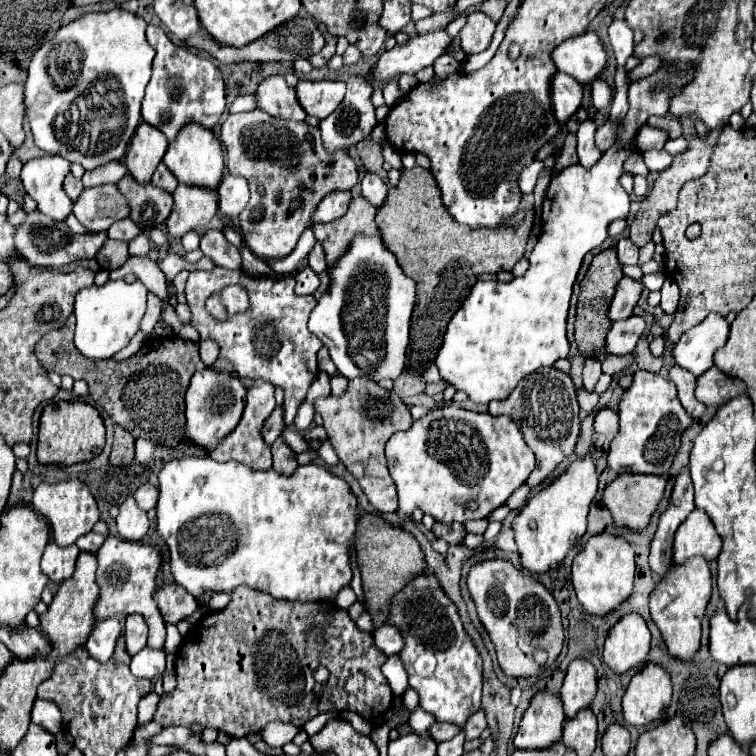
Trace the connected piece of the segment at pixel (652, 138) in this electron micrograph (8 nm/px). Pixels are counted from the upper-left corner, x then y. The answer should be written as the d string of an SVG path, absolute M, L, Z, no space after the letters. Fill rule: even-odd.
M642 126L638 130L638 136L636 136L636 148L640 152L648 152L648 150L662 150L664 144L666 144L668 136L666 132L662 130L656 130L656 128L648 128L648 126Z

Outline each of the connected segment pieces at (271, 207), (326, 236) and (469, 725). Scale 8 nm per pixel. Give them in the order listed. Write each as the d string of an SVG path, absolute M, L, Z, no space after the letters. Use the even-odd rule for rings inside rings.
M262 110L244 112L244 114L228 114L220 132L222 146L226 150L226 168L234 176L244 176L250 184L252 198L244 212L238 216L242 236L246 246L264 260L270 258L286 258L304 232L304 228L312 222L314 208L318 208L320 200L334 190L352 190L358 184L358 170L348 152L326 152L322 148L322 136L318 128L308 126L306 122L290 122L278 120Z
M358 196L350 202L350 208L342 218L328 224L314 224L314 234L326 252L328 264L334 264L334 260L346 252L346 248L354 242L354 236L370 236L370 232L378 230L374 214L376 208Z
M478 710L476 714L472 714L464 726L464 738L466 740L474 740L474 738L480 738L482 730L486 728L486 720L484 720L484 712Z

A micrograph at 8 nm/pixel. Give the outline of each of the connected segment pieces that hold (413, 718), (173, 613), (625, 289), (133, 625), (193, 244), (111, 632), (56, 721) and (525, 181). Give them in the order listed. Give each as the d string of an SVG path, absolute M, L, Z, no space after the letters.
M418 708L416 712L412 712L410 718L408 718L408 726L410 726L416 734L424 734L424 732L430 728L430 724L434 724L434 722L436 722L434 716L426 714L422 708Z
M164 584L154 592L154 600L166 624L176 624L196 610L196 600L178 584Z
M624 276L620 282L618 282L618 288L616 288L616 294L614 294L614 300L610 304L610 320L612 322L620 322L620 320L626 320L632 316L634 312L634 306L638 304L638 298L640 298L640 292L642 292L642 284Z
M132 614L126 618L126 628L124 628L124 642L126 642L126 652L134 656L146 646L148 638L148 626L140 614Z
M193 230L192 232L188 232L188 234L185 234L182 237L181 242L185 251L191 252L199 248L200 240L201 235Z
M106 618L106 620L98 622L92 628L84 648L90 652L90 656L94 660L106 662L112 656L112 652L114 652L114 646L116 646L116 640L120 636L120 630L122 628L120 628L118 618Z
M36 700L32 708L32 722L48 730L50 734L56 734L60 730L60 710L54 702L48 700Z
M536 160L536 162L532 162L526 168L526 172L522 172L522 176L520 176L520 190L524 194L532 194L534 186L538 184L538 176L542 174L542 168L544 168L544 164L540 160Z

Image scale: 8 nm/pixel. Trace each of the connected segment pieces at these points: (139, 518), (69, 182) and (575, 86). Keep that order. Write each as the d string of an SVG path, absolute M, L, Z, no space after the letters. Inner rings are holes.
M132 496L126 498L126 502L120 506L120 514L118 514L116 522L118 522L120 536L130 542L140 542L148 532L146 512L138 508L138 504Z
M68 174L68 176L66 176L66 180L64 180L64 192L70 196L70 200L72 200L72 202L76 202L76 200L78 200L78 196L82 194L82 190L84 190L82 182L80 182L80 180L76 180L72 174Z
M564 72L554 74L550 98L552 98L554 116L558 118L558 122L568 122L580 110L582 94L584 90L576 80L566 76Z

